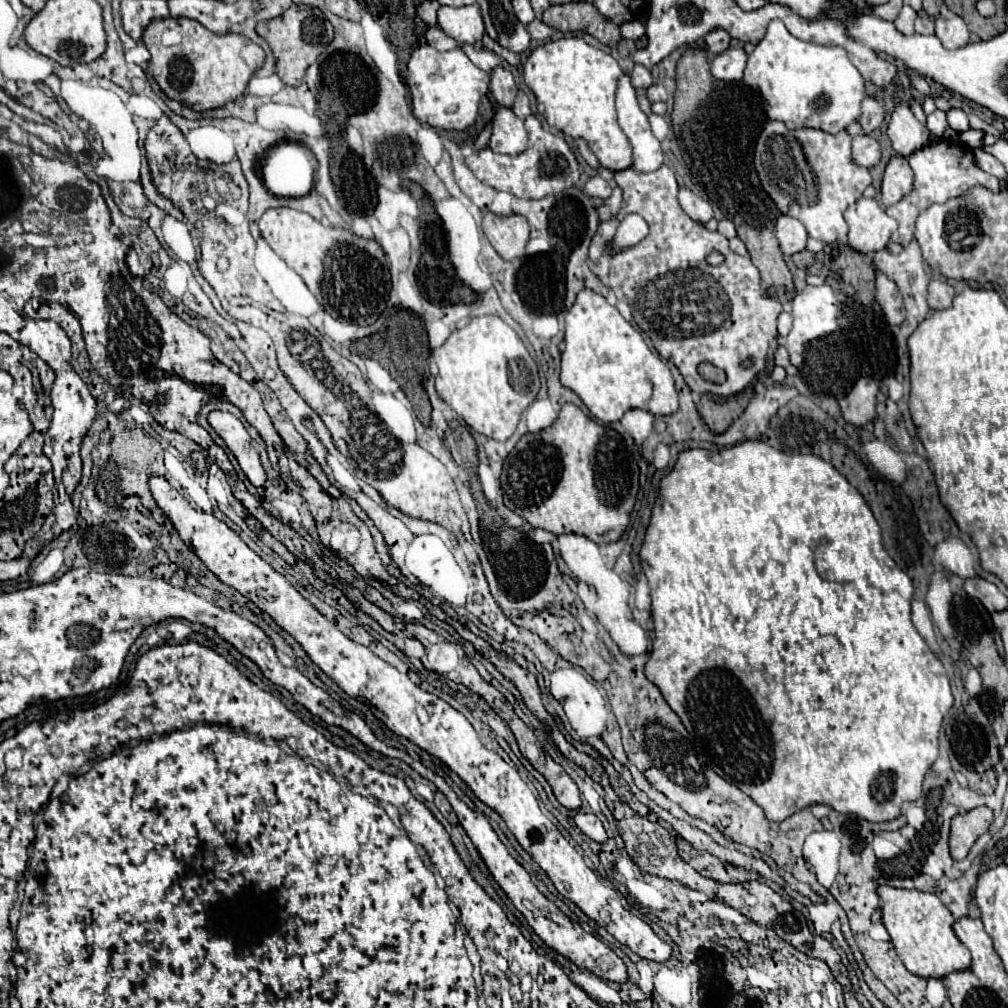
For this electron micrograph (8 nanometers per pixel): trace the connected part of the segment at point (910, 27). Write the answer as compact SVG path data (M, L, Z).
M903 5L901 12L894 21L895 27L898 31L901 31L901 33L914 33L915 18L917 18L917 12L914 11L910 6Z

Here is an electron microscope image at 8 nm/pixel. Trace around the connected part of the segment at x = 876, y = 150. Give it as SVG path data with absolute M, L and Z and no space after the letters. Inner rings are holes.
M871 135L853 137L853 159L865 167L877 165L881 161L881 143Z

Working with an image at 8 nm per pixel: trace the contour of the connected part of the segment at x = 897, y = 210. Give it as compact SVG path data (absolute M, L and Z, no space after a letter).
M935 141L935 143L929 143L929 145L921 147L919 151L915 151L909 157L909 163L911 163L911 167L915 171L915 187L913 187L913 191L907 197L903 197L899 203L887 207L887 213L891 217L895 217L897 223L899 223L899 227L891 235L891 239L901 243L903 247L909 245L909 241L913 239L915 219L929 205L945 203L949 197L959 197L961 193L965 193L973 185L985 185L987 189L993 189L993 191L999 189L997 177L993 177L993 175L985 173L983 169L979 169L973 163L973 153L967 153L967 147L957 143L957 141Z

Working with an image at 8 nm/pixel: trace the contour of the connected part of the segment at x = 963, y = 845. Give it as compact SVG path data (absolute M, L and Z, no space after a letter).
M975 807L971 811L957 813L951 819L951 837L949 837L951 857L957 861L965 859L977 837L989 829L991 819L993 811L989 807Z

